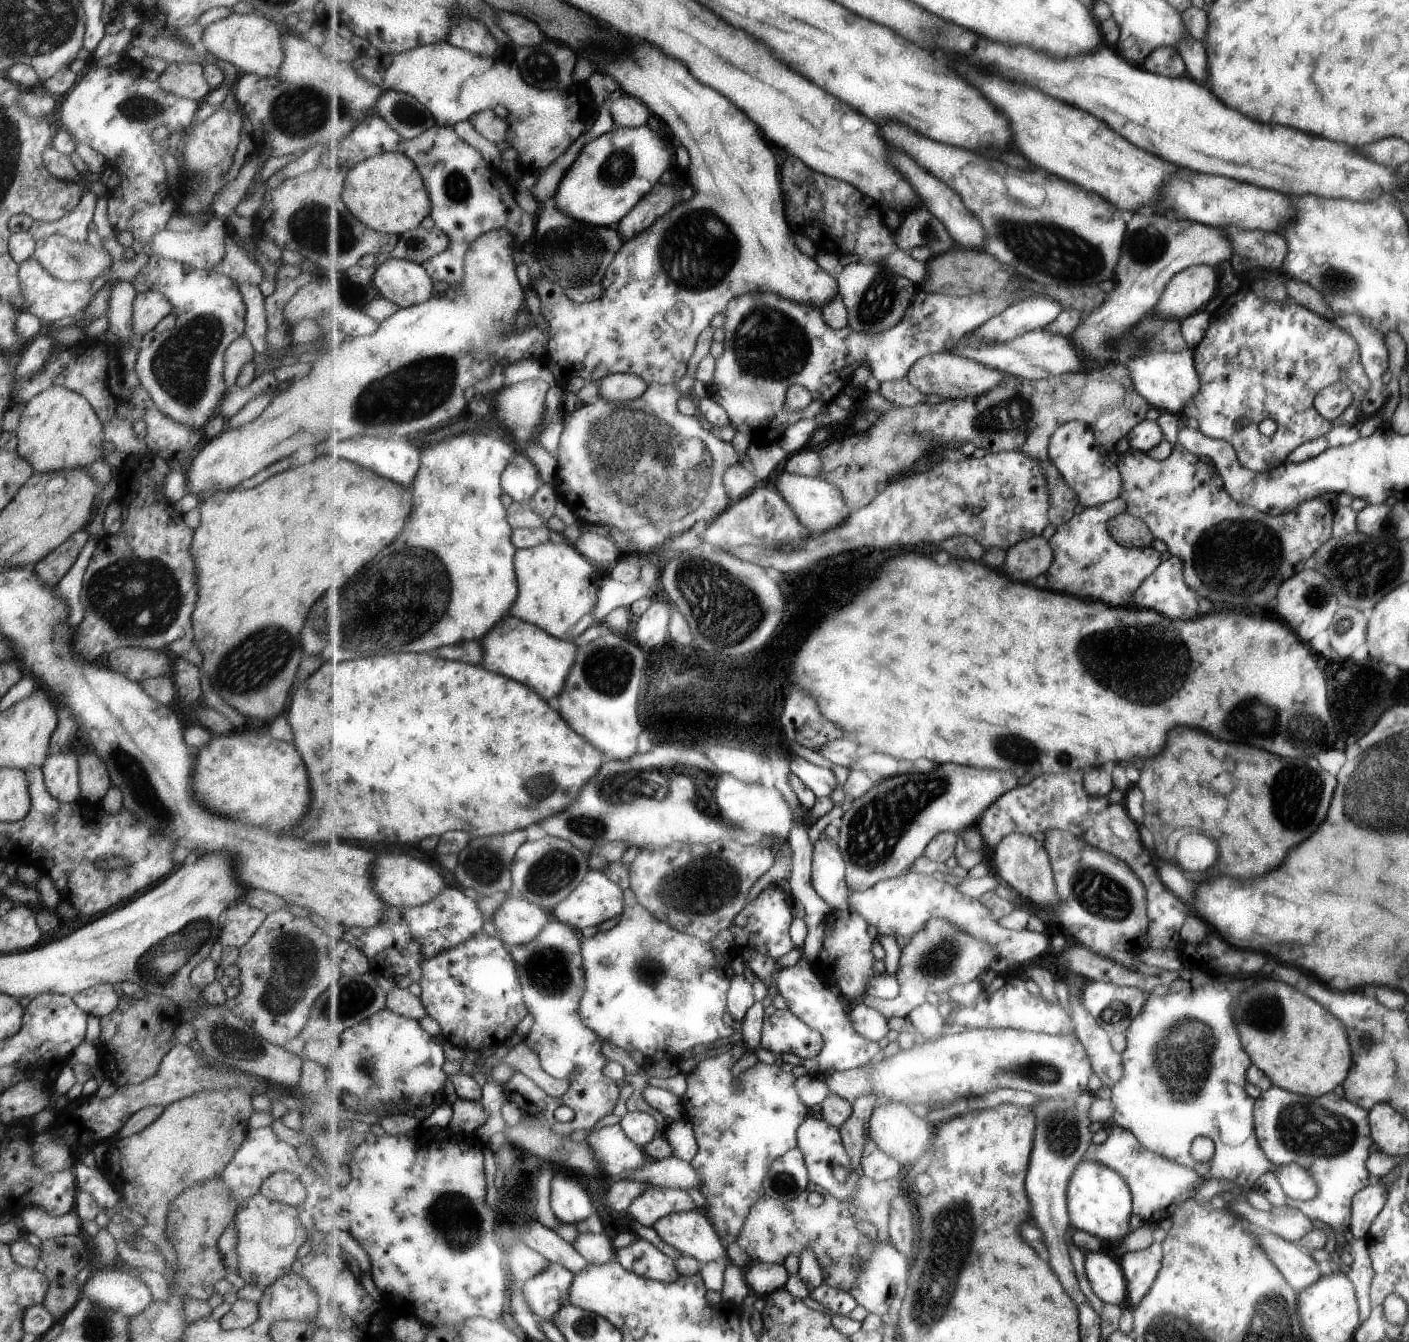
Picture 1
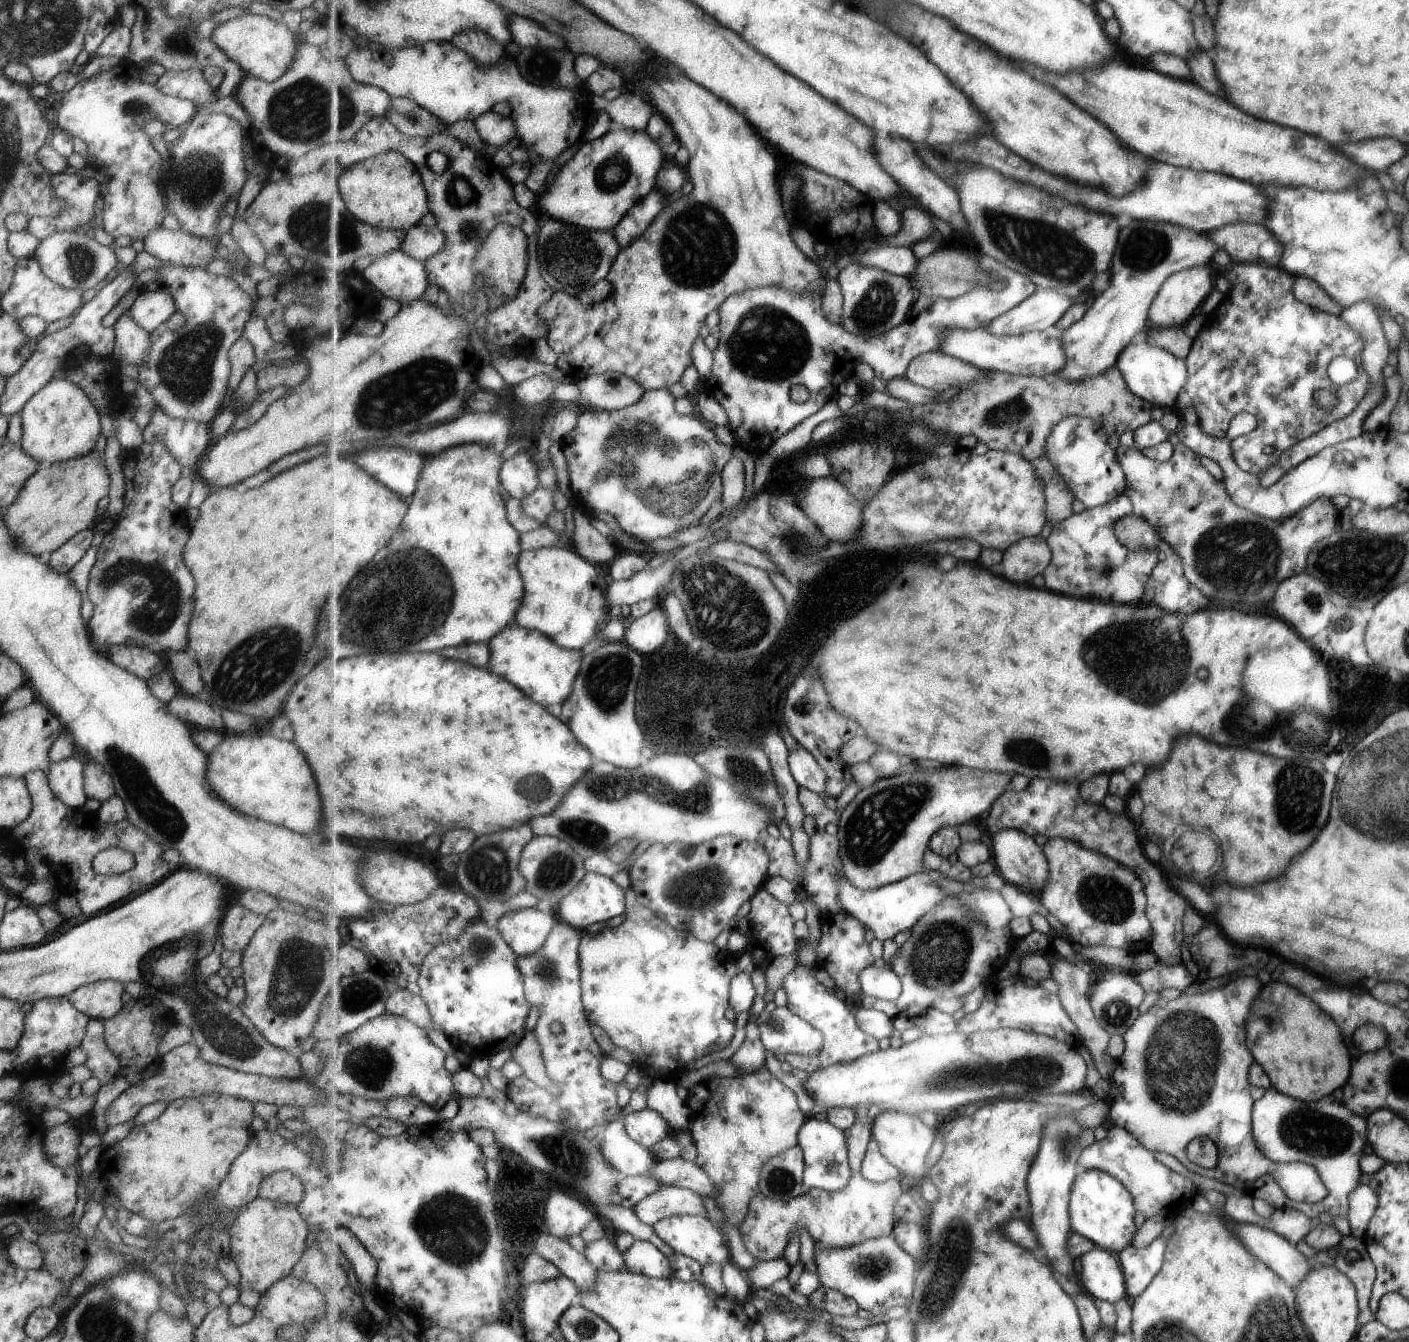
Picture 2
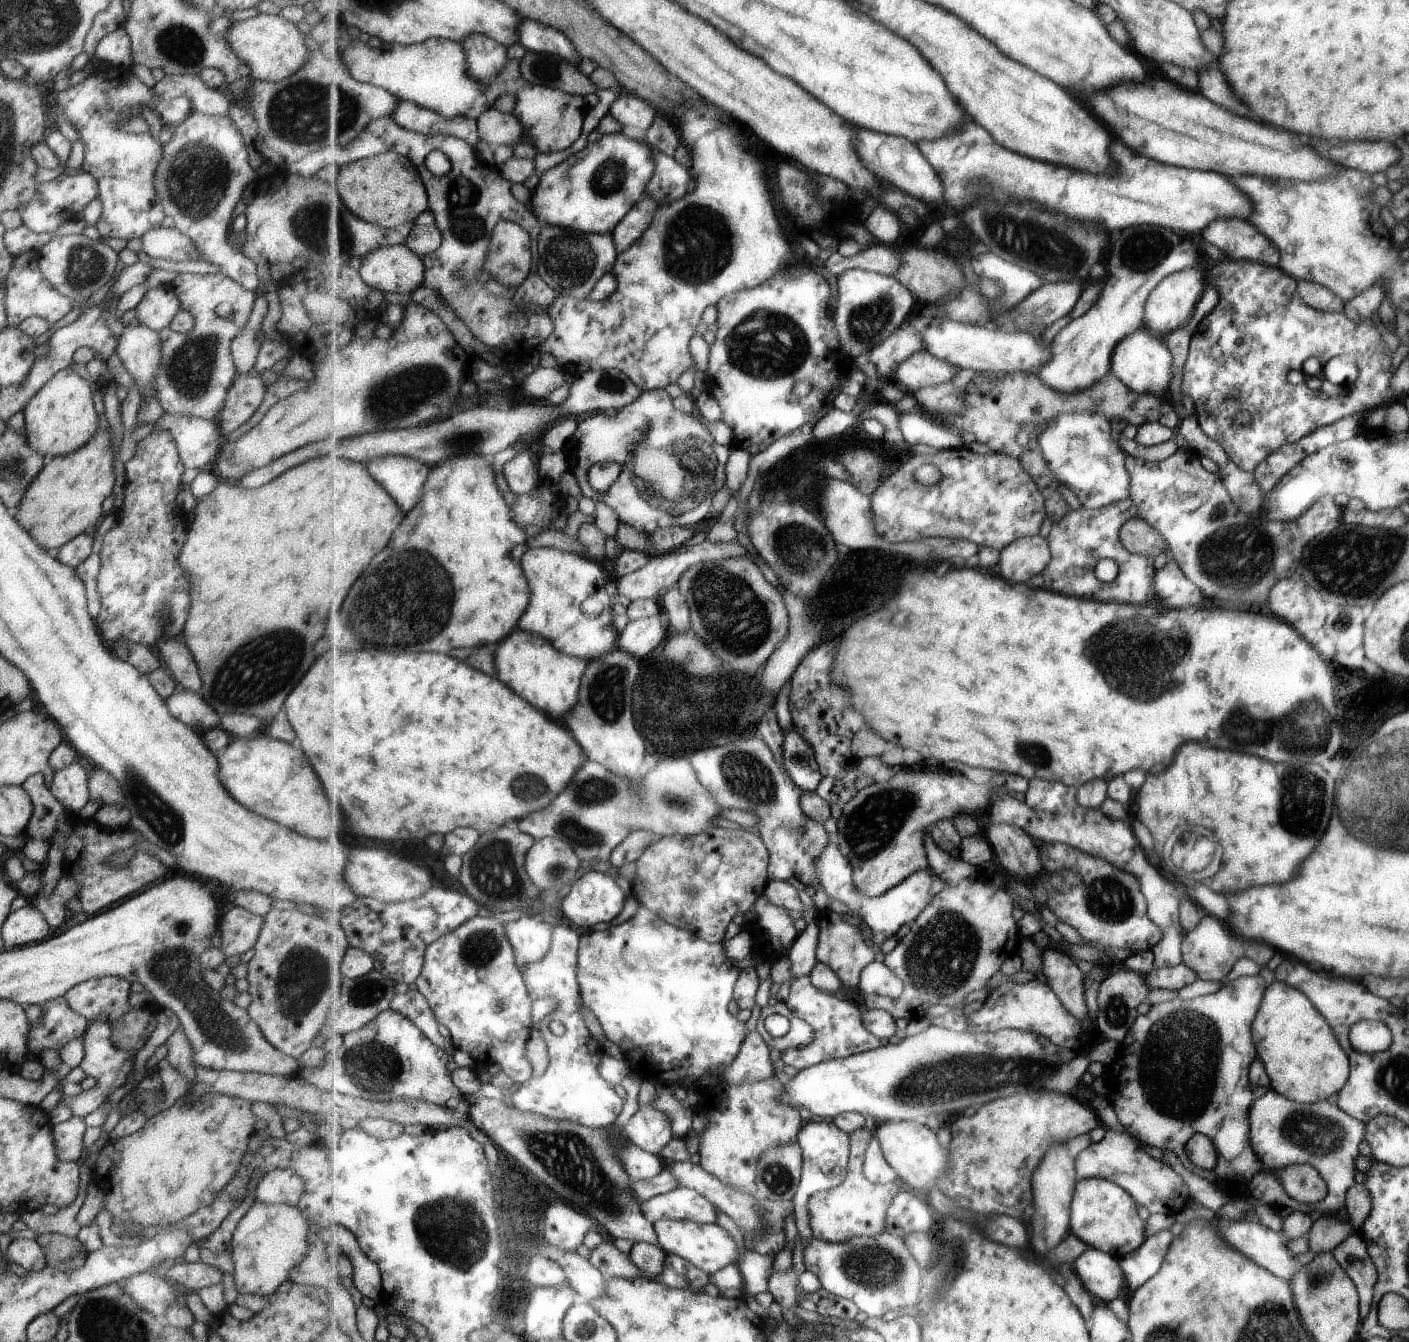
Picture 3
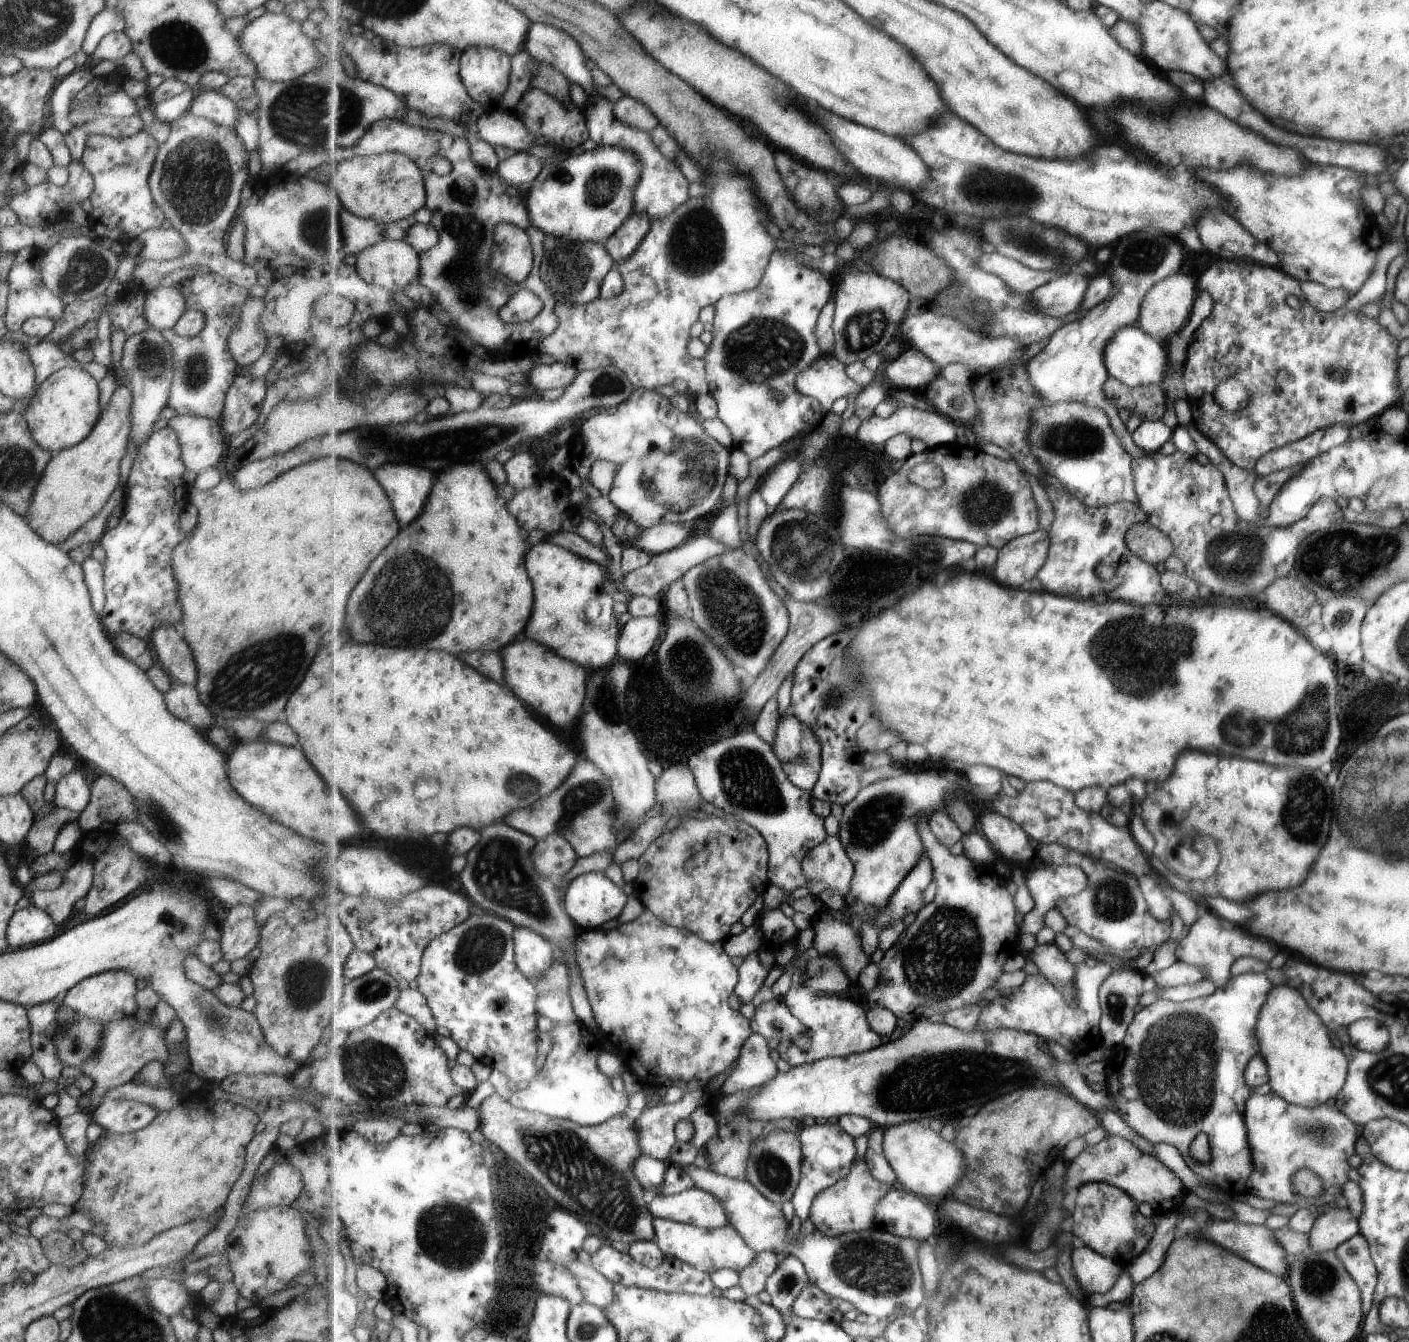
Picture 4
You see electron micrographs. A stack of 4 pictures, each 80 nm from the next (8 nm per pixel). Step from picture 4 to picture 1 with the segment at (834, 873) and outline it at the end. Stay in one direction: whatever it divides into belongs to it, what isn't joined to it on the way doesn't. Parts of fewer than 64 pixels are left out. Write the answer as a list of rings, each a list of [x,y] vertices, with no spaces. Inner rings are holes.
[[[908,872],[897,878],[879,881],[866,891],[853,891],[850,888],[848,901],[850,909],[859,911],[870,924],[876,926],[881,935],[904,936],[905,939],[911,940],[928,925],[931,919],[948,919],[963,932],[983,942],[991,943],[991,946],[999,947],[1000,956],[1019,967],[1041,956],[1050,942],[1050,938],[1041,932],[1004,927],[996,921],[993,911],[979,899],[959,892],[949,883],[937,880],[930,874]]]

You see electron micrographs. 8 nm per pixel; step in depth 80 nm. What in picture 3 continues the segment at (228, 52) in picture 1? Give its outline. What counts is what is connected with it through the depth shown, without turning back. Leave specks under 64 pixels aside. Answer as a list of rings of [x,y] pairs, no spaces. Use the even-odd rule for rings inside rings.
[[[257,13],[242,21],[233,21],[222,33],[237,59],[250,68],[249,78],[277,82],[295,72],[308,55],[310,44],[296,24],[280,15]]]

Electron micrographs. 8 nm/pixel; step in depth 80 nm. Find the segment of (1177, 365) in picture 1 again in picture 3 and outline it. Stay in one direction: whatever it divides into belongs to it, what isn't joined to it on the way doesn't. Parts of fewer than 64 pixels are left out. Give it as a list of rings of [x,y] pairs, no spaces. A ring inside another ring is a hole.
[[[1143,328],[1120,342],[1112,358],[1112,370],[1126,385],[1129,385],[1130,389],[1133,389],[1133,392],[1149,395],[1168,390],[1169,382],[1174,378],[1172,353],[1159,337],[1149,334]]]

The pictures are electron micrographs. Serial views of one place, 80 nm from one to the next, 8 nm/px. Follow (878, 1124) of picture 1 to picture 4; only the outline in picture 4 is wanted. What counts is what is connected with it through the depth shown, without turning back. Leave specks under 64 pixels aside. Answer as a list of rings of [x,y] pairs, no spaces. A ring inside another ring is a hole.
[[[910,1121],[886,1128],[885,1156],[907,1191],[921,1197],[945,1198],[953,1186],[965,1176],[965,1156],[954,1141],[948,1142],[925,1121]]]

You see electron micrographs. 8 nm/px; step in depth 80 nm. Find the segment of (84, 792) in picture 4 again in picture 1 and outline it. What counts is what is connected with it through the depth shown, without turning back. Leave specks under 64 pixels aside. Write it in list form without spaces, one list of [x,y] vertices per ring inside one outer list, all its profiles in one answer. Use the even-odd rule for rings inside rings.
[[[73,752],[48,754],[40,769],[51,798],[60,803],[70,803],[79,798],[78,762]]]

